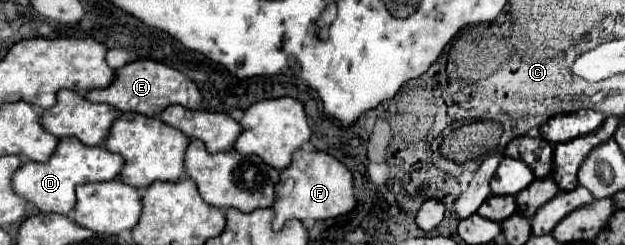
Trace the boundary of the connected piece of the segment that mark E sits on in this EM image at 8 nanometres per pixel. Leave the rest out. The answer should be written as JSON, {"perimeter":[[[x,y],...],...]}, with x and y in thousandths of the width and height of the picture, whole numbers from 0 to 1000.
{"perimeter":[[[221,241],[186,282],[186,314],[170,363],[138,371],[134,404],[147,420],[170,420],[186,445],[195,437],[194,457],[227,461],[227,469],[250,469],[262,437],[278,429],[278,420],[298,445],[320,445],[320,420],[323,420],[323,388],[310,331],[304,331],[294,298],[275,273],[253,249],[240,249],[240,241]]]}

